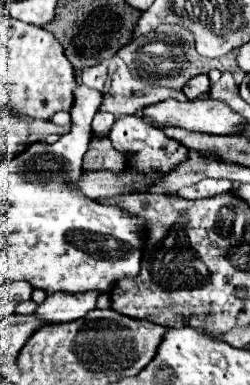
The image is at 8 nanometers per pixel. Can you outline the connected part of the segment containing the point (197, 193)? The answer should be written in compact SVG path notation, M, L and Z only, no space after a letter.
M202 179L200 183L196 183L192 187L180 189L176 195L184 197L184 199L204 199L204 197L214 197L214 195L230 191L230 189L232 189L232 181L226 181L226 179Z

